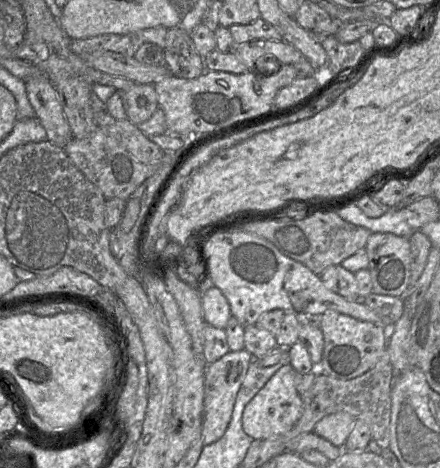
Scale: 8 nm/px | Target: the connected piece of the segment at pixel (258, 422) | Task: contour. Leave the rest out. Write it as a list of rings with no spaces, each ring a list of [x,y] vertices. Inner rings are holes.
[[[290,363],[283,365],[257,392],[245,406],[242,414],[242,427],[244,432],[254,440],[264,440],[288,432],[299,420],[303,412],[301,395],[295,387],[295,369]]]

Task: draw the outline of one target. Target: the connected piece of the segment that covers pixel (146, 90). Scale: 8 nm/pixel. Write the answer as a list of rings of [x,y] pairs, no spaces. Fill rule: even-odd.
[[[135,83],[124,93],[128,104],[127,119],[134,125],[149,120],[158,108],[157,94],[153,84]]]

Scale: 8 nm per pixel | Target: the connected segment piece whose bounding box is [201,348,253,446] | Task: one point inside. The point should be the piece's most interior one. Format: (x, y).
(222, 380)

